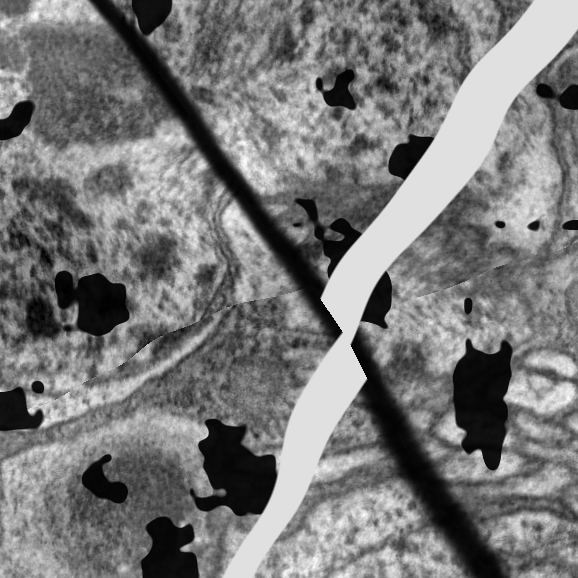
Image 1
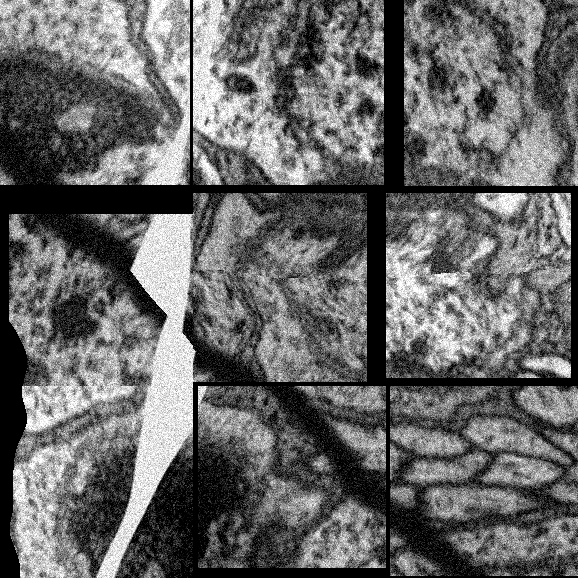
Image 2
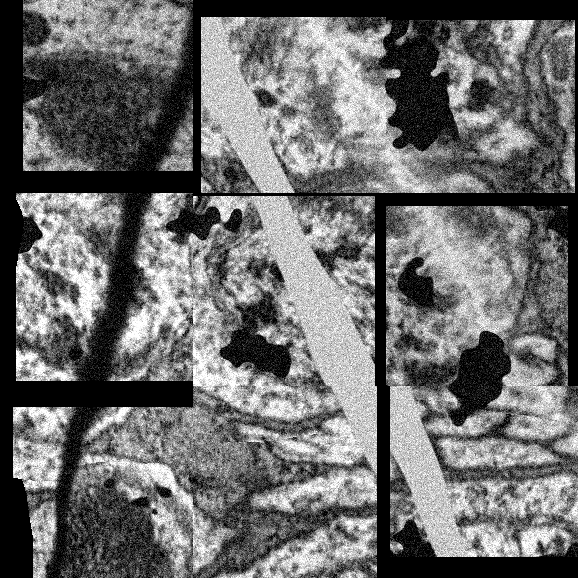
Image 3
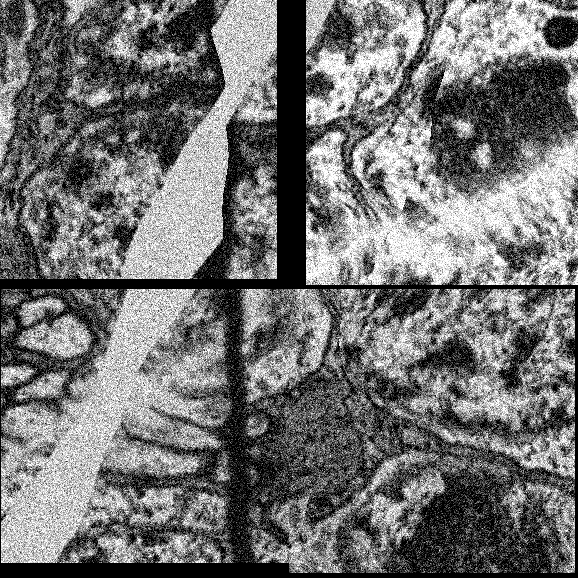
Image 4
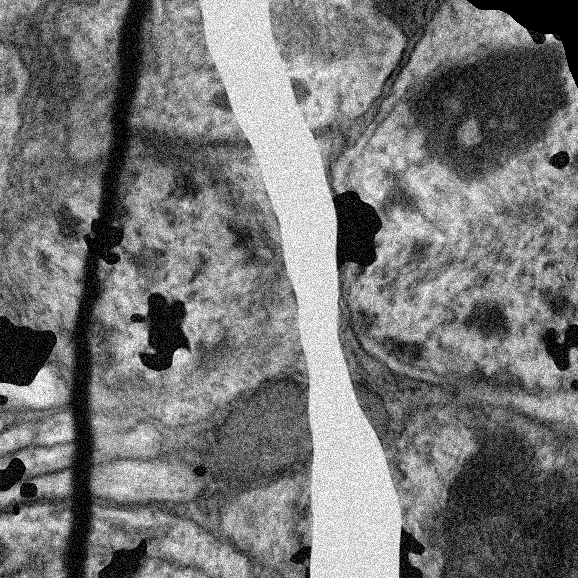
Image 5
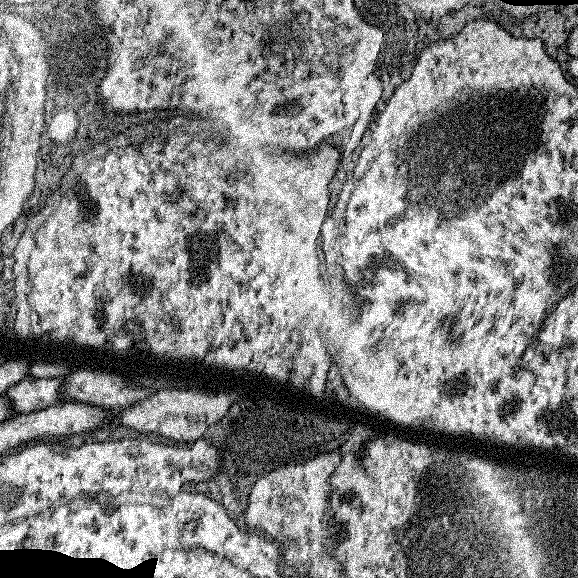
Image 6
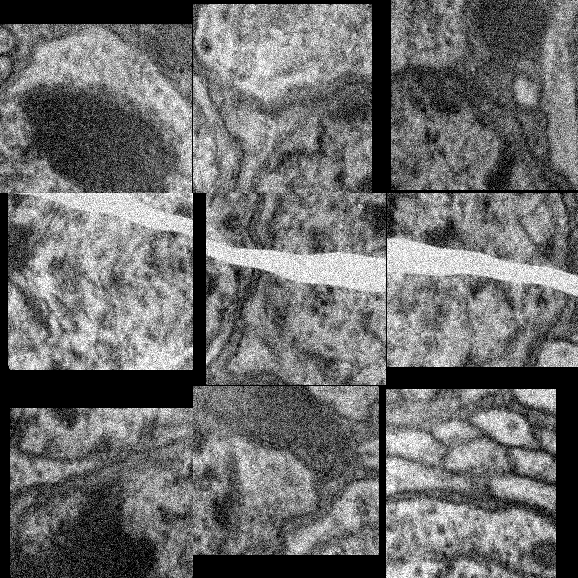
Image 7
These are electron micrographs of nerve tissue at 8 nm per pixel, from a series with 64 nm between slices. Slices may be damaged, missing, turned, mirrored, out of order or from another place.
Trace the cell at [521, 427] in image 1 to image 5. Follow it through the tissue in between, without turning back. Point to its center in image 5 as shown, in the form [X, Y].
[14, 438]

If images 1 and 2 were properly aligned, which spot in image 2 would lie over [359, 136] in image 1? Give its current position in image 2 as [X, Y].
[417, 134]

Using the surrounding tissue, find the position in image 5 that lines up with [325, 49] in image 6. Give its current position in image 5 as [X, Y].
[330, 37]

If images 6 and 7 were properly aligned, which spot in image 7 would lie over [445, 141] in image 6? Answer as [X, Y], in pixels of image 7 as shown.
[127, 136]

